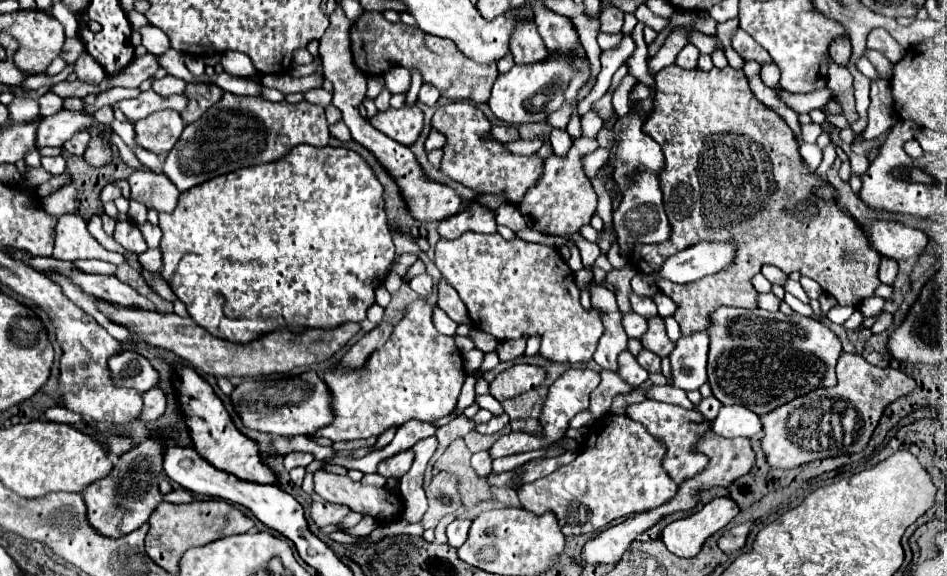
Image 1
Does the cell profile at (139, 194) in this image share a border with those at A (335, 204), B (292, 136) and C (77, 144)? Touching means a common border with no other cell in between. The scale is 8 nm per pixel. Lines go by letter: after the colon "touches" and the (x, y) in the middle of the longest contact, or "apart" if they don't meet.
A: touches (175, 206)
B: touches (171, 181)
C: apart

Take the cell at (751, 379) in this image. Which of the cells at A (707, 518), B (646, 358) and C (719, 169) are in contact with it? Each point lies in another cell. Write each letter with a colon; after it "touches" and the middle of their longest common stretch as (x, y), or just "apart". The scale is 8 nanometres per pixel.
A: apart
B: apart
C: touches (728, 306)

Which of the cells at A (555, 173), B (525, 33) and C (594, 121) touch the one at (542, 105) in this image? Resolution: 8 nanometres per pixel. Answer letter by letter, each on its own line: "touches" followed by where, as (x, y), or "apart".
A: apart
B: touches (534, 61)
C: apart

